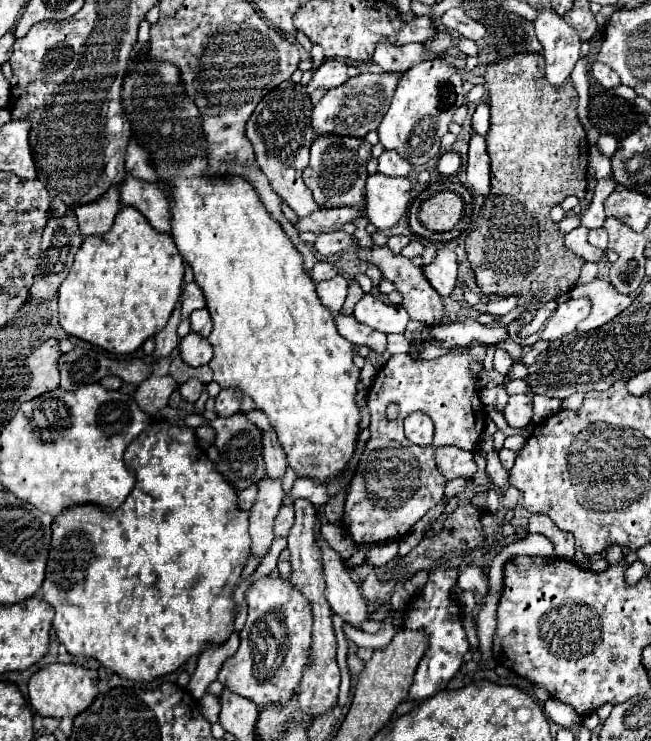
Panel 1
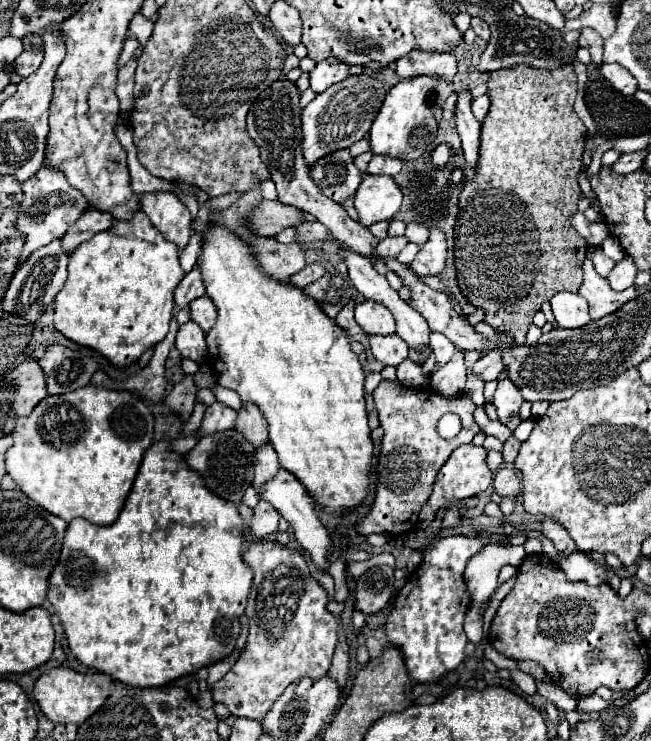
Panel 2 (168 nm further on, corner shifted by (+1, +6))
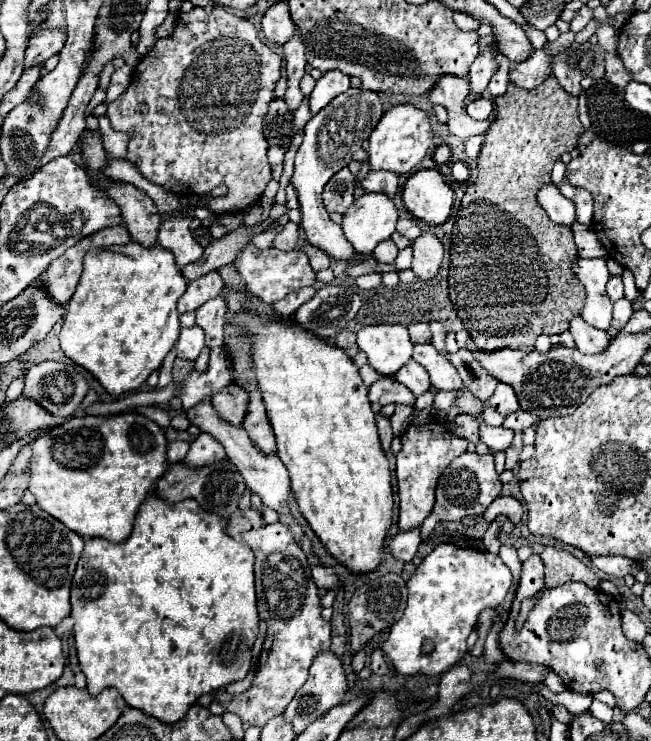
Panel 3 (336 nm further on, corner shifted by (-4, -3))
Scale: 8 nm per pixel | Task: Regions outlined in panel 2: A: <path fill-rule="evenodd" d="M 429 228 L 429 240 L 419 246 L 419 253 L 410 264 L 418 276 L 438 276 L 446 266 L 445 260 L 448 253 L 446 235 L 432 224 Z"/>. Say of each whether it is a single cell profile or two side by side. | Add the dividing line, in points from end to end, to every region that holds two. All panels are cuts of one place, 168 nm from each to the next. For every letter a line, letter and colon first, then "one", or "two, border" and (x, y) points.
A: one

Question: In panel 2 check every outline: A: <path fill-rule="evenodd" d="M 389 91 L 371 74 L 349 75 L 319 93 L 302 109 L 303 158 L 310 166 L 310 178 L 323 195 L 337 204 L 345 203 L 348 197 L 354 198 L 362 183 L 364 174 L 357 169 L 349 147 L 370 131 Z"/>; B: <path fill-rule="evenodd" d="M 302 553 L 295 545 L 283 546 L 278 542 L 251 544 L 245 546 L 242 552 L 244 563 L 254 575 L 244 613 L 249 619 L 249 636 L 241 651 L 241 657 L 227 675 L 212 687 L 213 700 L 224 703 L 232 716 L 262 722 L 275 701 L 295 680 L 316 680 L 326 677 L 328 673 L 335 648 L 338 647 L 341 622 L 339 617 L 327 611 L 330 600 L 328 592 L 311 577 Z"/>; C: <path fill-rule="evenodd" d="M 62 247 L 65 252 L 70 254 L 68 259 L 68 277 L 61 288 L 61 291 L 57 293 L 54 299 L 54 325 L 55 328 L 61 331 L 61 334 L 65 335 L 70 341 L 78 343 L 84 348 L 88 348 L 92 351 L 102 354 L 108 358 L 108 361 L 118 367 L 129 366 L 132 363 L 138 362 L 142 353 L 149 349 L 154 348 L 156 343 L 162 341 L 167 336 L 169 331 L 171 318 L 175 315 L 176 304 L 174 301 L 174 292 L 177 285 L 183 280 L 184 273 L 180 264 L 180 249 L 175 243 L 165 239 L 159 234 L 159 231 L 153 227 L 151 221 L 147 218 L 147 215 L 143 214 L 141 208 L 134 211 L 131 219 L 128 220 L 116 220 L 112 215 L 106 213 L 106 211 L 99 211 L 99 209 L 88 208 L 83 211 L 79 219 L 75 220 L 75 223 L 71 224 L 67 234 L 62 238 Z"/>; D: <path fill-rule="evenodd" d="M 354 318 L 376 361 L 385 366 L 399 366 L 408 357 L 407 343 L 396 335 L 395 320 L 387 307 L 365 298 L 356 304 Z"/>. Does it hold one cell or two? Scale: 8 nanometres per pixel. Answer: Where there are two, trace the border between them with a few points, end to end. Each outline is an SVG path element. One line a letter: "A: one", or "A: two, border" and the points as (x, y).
A: two, border (348, 148), (339, 148), (324, 154), (310, 166)
B: one
C: two, border (116, 220), (105, 230), (81, 242), (70, 254)
D: two, border (363, 333), (379, 334), (395, 333)

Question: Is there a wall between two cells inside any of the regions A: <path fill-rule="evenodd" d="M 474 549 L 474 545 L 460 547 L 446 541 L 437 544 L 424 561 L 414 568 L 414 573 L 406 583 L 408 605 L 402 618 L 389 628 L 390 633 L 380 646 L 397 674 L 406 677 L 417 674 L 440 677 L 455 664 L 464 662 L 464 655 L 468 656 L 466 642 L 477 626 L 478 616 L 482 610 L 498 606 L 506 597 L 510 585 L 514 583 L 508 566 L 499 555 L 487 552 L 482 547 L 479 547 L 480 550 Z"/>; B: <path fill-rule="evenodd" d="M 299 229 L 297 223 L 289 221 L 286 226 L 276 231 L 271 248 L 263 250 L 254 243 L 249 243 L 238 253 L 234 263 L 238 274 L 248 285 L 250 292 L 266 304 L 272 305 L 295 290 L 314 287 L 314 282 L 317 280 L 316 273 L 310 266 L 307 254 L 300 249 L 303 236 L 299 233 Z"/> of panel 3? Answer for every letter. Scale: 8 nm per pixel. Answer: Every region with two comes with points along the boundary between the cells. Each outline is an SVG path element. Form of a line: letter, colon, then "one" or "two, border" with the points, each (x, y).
A: one
B: two, border (271, 248), (276, 247), (282, 250), (299, 248)

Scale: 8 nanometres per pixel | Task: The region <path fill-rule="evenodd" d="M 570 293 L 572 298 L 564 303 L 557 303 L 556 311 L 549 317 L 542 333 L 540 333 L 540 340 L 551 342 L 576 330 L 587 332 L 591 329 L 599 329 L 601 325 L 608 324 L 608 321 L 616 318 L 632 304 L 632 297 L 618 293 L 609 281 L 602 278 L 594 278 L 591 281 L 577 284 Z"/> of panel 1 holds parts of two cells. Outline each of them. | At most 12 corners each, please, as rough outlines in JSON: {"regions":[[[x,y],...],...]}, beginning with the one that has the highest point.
{"regions":[[[602,278],[577,284],[572,297],[587,298],[579,332],[599,329],[632,304]],[[587,298],[557,303],[540,333],[556,341],[576,331],[591,312]]]}

